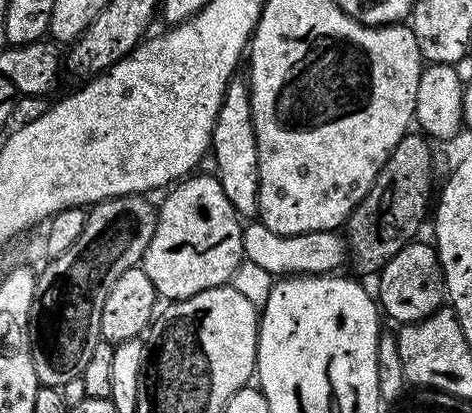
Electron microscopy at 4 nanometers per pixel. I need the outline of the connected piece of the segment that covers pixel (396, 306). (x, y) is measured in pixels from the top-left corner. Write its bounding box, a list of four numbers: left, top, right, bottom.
[376,241,447,325]

